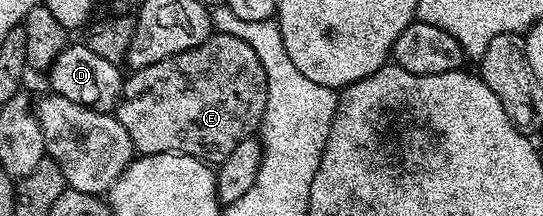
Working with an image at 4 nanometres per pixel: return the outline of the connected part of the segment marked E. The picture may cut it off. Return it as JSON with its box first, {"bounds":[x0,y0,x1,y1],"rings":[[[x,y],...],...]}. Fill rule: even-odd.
{"bounds":[114,32,268,162],"rings":[[[216,32],[209,36],[206,42],[194,46],[182,54],[166,58],[162,62],[154,62],[154,66],[137,68],[131,75],[132,77],[129,80],[127,77],[123,81],[120,89],[120,102],[114,109],[114,115],[118,122],[122,122],[122,126],[126,126],[126,134],[130,134],[130,142],[133,149],[140,156],[153,156],[154,154],[173,152],[183,156],[192,156],[196,160],[203,160],[205,162],[219,162],[228,157],[230,150],[234,150],[234,146],[238,146],[238,142],[249,139],[259,129],[260,123],[264,120],[266,94],[268,93],[266,70],[262,70],[262,62],[258,58],[258,54],[254,54],[254,46],[250,46],[250,42],[242,42],[242,38],[234,38],[225,32]]]}

